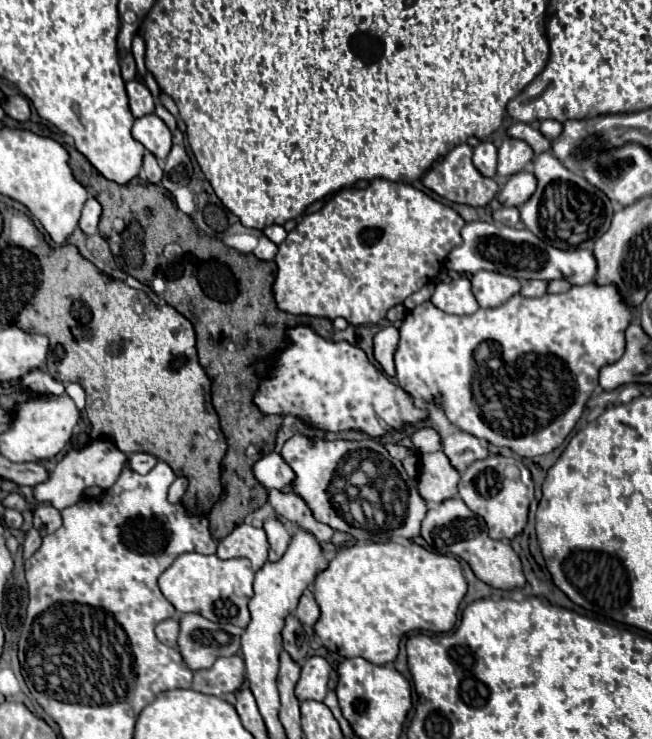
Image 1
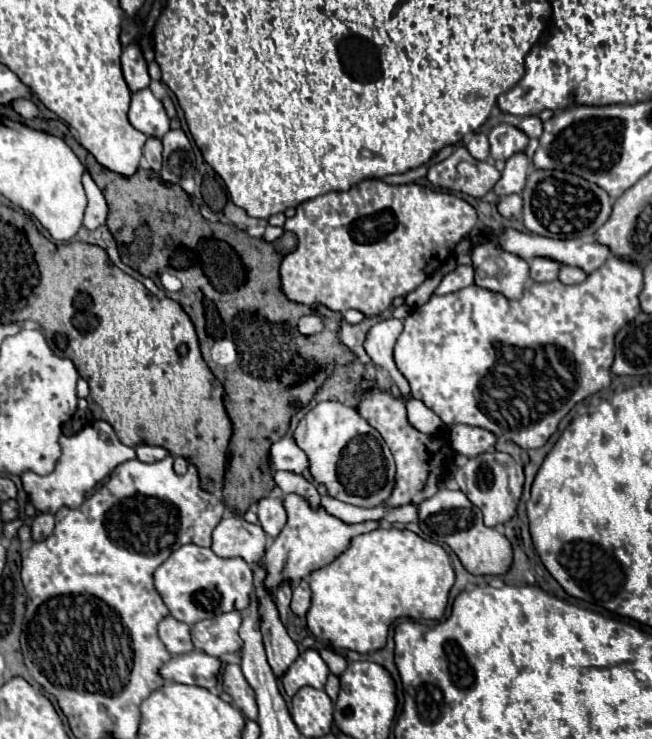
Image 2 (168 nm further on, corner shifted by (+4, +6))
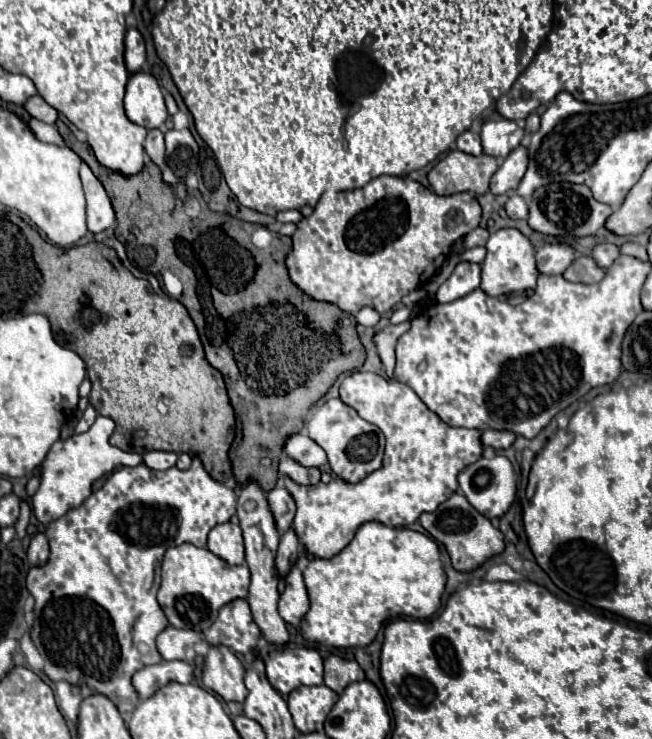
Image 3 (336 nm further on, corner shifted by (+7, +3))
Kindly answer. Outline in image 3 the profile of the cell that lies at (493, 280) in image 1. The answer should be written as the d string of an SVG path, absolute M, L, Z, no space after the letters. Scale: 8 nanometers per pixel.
M500 229L488 237L488 255L482 263L482 285L480 289L492 297L504 297L510 293L526 293L536 287L540 275L536 267L536 249L532 241L518 229Z

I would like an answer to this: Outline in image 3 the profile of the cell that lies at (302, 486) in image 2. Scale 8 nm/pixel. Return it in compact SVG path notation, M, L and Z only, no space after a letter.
M282 457L280 459L280 471L286 473L288 477L292 477L300 485L314 485L320 481L320 469L318 467L304 467L304 465L296 463L296 459Z

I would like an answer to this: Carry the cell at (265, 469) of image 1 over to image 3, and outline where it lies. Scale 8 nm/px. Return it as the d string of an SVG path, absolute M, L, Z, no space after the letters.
M306 433L292 435L284 445L284 453L296 459L298 463L302 463L304 467L322 467L328 463L326 451L316 441L312 441Z

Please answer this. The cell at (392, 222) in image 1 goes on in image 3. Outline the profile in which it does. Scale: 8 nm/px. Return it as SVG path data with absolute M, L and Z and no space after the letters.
M380 175L372 179L364 189L356 191L326 191L314 213L298 223L292 235L294 247L286 259L292 281L316 301L328 301L342 311L356 315L362 307L370 305L380 313L392 309L406 293L422 287L434 277L434 273L450 255L458 237L474 231L480 223L482 207L470 193L454 193L440 197L410 175L392 177Z

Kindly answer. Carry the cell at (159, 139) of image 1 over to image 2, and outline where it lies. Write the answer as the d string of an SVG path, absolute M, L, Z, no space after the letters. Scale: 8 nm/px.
M139 90L131 96L129 122L133 128L143 132L145 136L163 138L169 132L169 118L161 100L157 100L151 90Z

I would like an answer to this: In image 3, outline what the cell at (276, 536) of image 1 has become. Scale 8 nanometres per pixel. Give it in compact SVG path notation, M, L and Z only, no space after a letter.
M284 487L272 489L272 491L268 491L268 501L270 501L270 509L274 513L274 519L276 519L280 533L288 531L292 527L292 519L296 513L296 503L294 503L292 495Z

